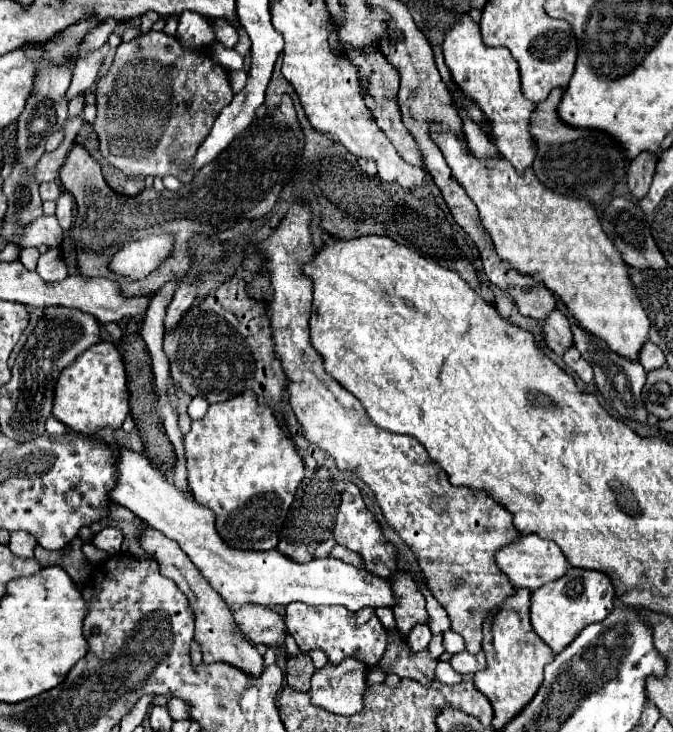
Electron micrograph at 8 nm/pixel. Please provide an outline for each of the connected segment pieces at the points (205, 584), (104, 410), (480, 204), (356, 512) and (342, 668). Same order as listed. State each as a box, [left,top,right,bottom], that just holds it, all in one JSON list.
[[139,525,263,675],[53,341,129,435],[431,125,649,359],[333,483,397,578],[309,659,367,715]]

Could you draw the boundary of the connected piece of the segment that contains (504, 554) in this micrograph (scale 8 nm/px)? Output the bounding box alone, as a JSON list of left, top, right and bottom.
[495,535,571,591]

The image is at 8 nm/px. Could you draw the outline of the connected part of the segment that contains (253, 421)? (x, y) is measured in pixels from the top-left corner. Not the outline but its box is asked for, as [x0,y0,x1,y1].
[185,391,305,551]

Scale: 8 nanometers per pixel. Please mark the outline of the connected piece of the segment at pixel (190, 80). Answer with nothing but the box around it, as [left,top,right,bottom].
[93,31,233,183]

